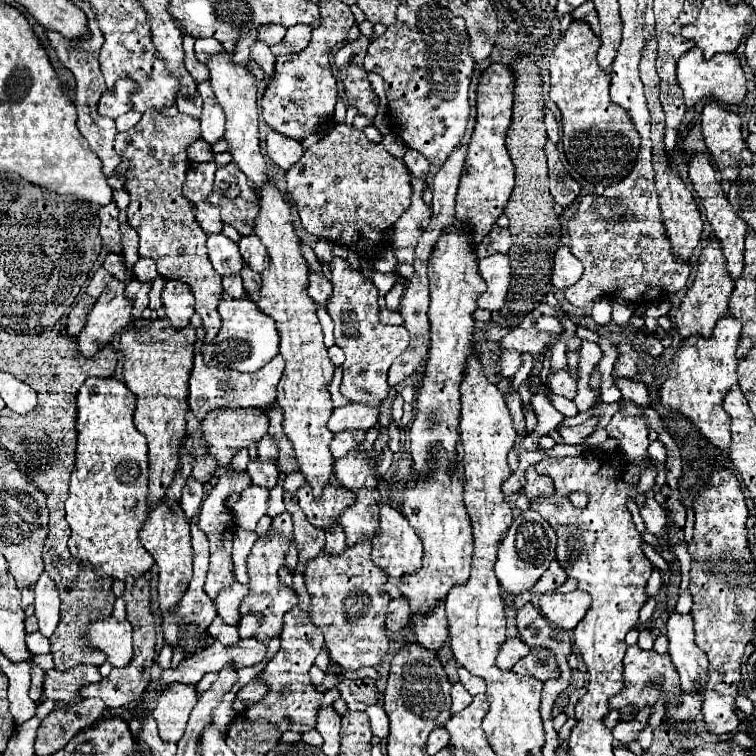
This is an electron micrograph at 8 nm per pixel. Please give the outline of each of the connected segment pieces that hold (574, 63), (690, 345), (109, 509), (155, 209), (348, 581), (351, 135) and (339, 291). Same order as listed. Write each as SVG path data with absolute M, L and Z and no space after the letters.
M573 20L569 30L561 36L559 44L555 46L551 54L551 100L559 106L561 110L561 120L563 120L563 150L567 156L567 162L593 186L605 184L613 186L621 182L635 166L637 152L639 152L639 136L625 114L623 108L617 108L609 100L609 76L597 66L597 50L599 50L599 36L591 32L591 28L583 20Z
M725 314L717 322L711 338L707 340L691 338L683 342L683 346L673 356L669 378L659 388L661 404L667 410L683 414L689 420L689 424L701 436L705 436L705 440L723 456L729 454L729 444L731 444L731 432L729 432L731 420L723 408L723 398L727 396L729 388L737 386L735 350L739 338L741 338L741 324L733 316Z
M89 378L77 392L77 456L71 472L69 498L65 502L67 522L71 526L69 550L75 558L91 562L97 576L125 580L127 576L143 576L151 570L153 556L141 546L139 532L147 516L147 440L133 426L135 396L121 380Z
M145 112L143 118L129 132L121 132L115 138L115 152L121 162L129 164L123 172L125 190L131 196L127 206L127 222L139 232L139 256L153 258L157 262L157 272L165 278L177 278L187 282L195 296L195 312L201 316L205 328L205 344L215 340L221 320L217 304L223 296L221 276L213 272L207 256L207 234L195 220L195 208L181 196L185 174L189 170L189 158L185 148L201 138L199 122L187 114L177 114L173 118L159 116L155 112Z
M359 542L353 548L347 548L339 556L329 556L321 552L317 558L309 560L305 566L305 586L311 596L311 620L317 628L321 628L325 636L325 644L329 648L329 654L333 662L337 662L341 668L377 668L383 658L389 652L389 638L385 628L385 616L387 616L387 604L389 594L381 592L381 586L387 582L385 570L375 566L371 562L371 542Z
M337 124L323 142L305 150L301 160L285 172L285 178L287 178L287 194L295 202L301 224L309 234L333 240L337 244L353 246L361 250L361 254L369 260L375 260L379 256L379 250L387 244L383 230L395 224L397 218L403 214L403 210L409 208L413 194L411 172L405 166L405 162L391 156L381 144L367 140L361 130L347 128L345 124Z
M339 256L331 258L331 284L333 294L327 310L335 322L335 344L345 352L341 394L351 402L381 402L389 394L387 370L409 346L409 332L405 326L383 326L379 322L377 286Z

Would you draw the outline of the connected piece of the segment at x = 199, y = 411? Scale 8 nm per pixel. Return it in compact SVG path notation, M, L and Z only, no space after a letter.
M201 352L195 354L195 366L193 366L193 374L189 380L189 408L195 414L197 420L203 420L205 414L211 408L247 408L247 406L267 406L271 402L275 402L275 392L277 392L277 384L283 376L283 368L285 368L285 360L281 354L277 354L269 364L265 364L263 368L259 368L253 374L243 374L237 370L225 370L225 368L209 368L203 362Z

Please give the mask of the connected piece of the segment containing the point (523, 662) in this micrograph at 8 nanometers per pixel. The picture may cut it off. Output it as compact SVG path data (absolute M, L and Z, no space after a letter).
M531 648L531 652L527 656L523 656L513 666L513 670L517 674L527 674L527 676L533 676L537 680L549 680L549 678L559 676L555 656L547 648Z

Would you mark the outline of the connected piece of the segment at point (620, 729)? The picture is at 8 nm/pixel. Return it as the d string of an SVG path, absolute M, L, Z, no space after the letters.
M645 708L645 710L641 710L641 720L635 718L635 720L631 720L631 722L625 722L625 720L617 722L617 726L611 730L611 732L613 732L613 738L615 738L617 742L623 742L623 744L633 742L633 740L637 738L637 732L647 726L649 714L651 714L651 708Z

